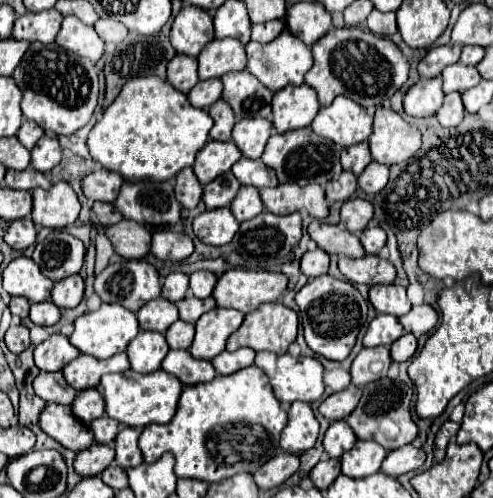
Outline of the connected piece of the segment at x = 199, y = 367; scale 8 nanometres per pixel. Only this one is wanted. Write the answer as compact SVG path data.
M170 350L162 362L162 370L174 374L184 386L210 382L216 376L216 370L206 360L194 360L188 350Z

